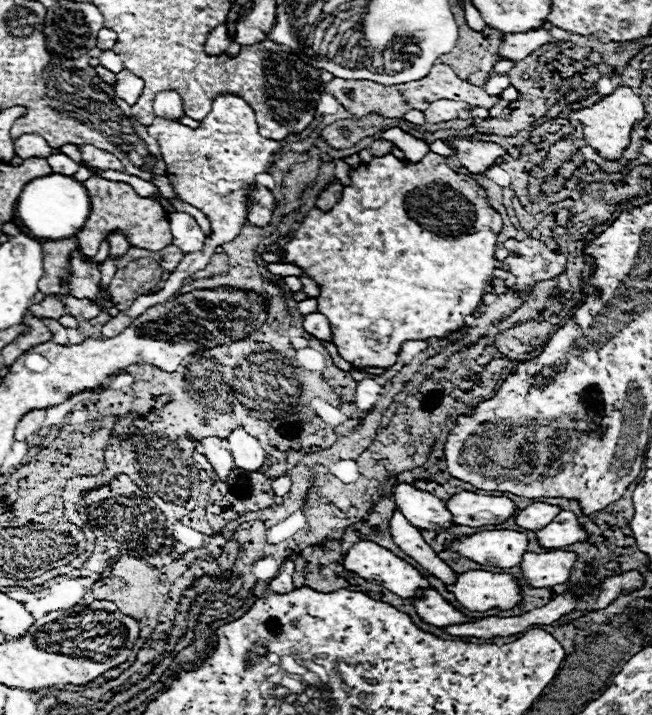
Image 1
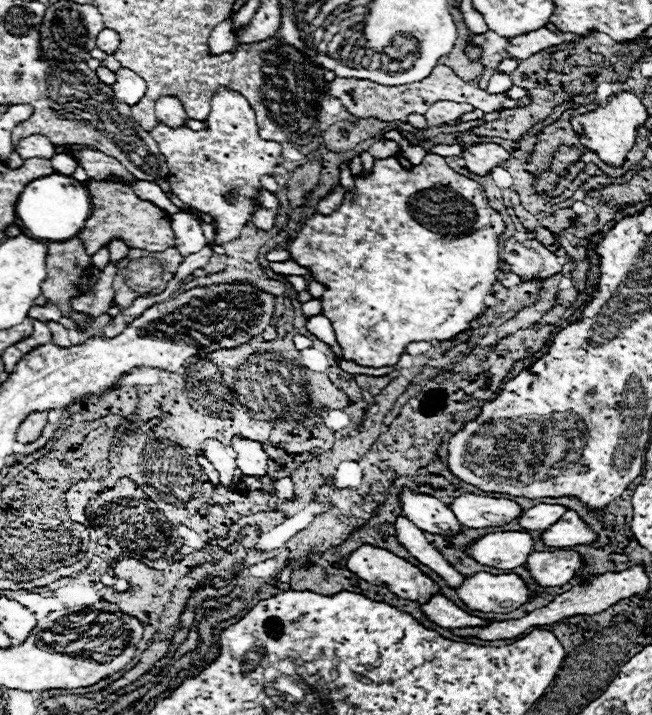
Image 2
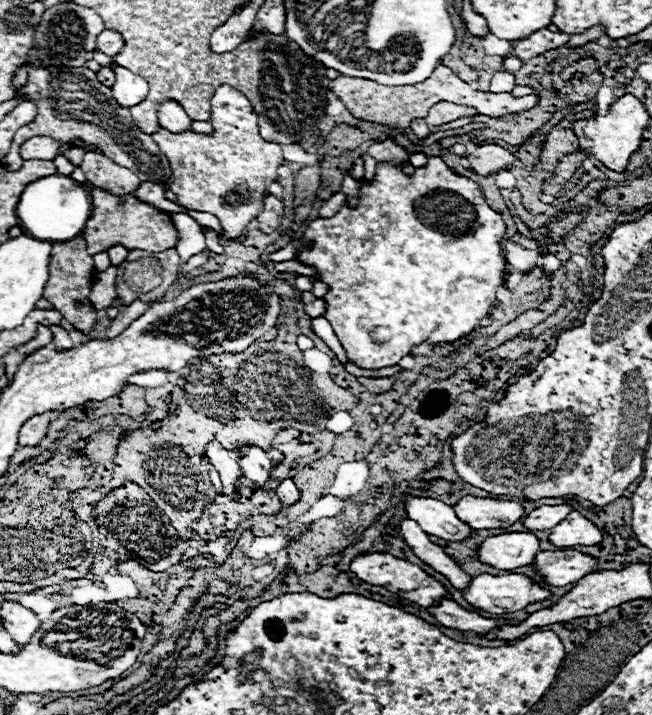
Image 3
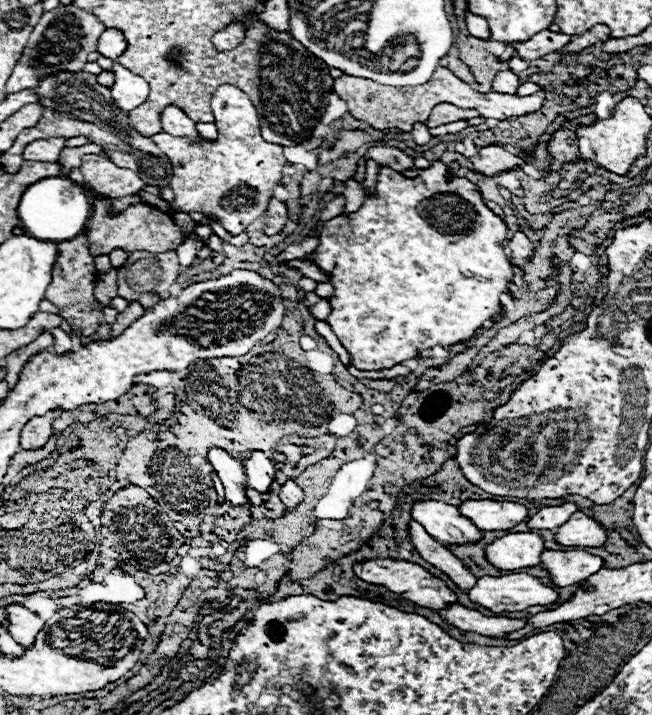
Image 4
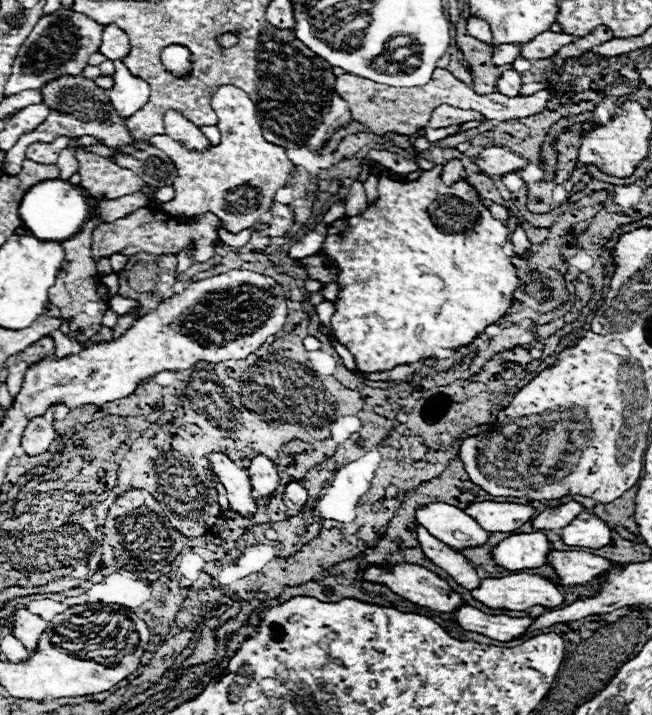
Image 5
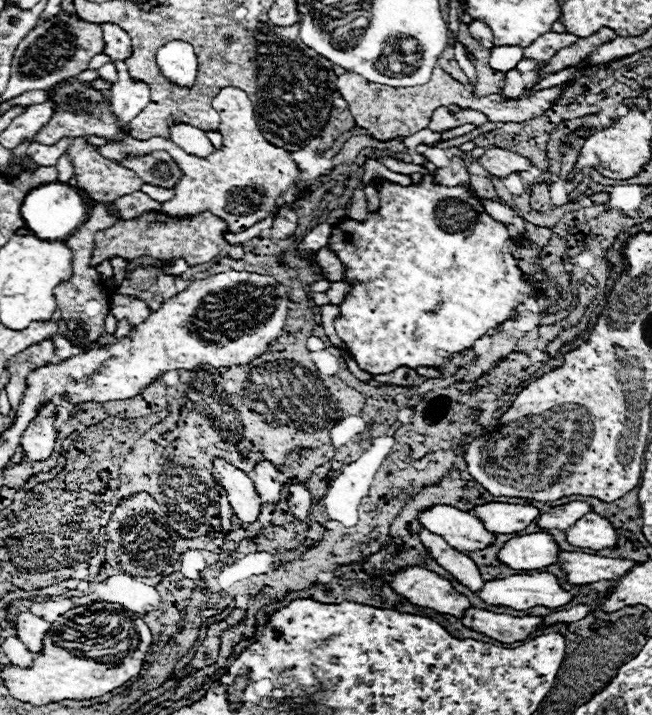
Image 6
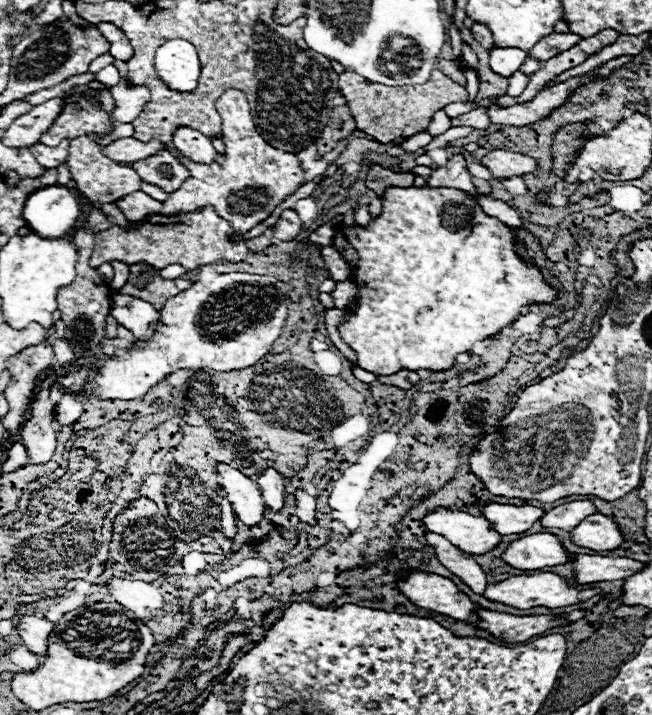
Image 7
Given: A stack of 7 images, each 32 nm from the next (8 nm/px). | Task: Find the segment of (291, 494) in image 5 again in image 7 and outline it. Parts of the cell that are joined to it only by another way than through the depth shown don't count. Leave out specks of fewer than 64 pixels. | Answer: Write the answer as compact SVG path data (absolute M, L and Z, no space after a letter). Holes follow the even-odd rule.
M298 490L296 492L296 500L298 500L298 508L296 508L296 514L302 522L314 526L318 524L319 520L317 519L317 499Z

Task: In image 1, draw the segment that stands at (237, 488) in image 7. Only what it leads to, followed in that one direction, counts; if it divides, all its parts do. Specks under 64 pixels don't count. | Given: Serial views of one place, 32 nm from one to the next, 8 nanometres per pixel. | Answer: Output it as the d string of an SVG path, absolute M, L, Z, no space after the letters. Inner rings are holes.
M210 436L210 438L204 438L202 440L202 450L204 450L202 454L214 466L218 478L224 480L224 482L228 482L228 476L234 470L234 458L232 458L230 448L222 440Z

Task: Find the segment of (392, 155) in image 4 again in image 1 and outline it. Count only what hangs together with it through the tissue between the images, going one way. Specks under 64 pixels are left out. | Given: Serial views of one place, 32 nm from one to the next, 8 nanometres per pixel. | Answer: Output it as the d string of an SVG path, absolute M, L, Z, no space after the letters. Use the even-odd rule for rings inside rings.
M376 140L370 144L370 152L372 156L386 156L386 154L392 154L392 148L394 148L394 142L388 142L388 140Z

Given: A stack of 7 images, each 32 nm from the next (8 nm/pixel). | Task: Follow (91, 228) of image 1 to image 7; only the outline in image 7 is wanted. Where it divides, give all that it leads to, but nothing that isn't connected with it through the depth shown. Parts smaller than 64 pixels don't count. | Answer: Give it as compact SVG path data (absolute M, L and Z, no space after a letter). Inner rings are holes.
M200 208L196 212L186 212L184 216L162 216L152 214L138 224L122 230L112 226L94 236L94 252L90 258L90 268L98 268L104 262L120 260L128 266L146 262L154 270L162 270L170 264L182 264L184 270L196 270L198 266L222 264L222 262L242 262L248 254L248 240L230 240L236 236L234 226L218 216L214 208Z

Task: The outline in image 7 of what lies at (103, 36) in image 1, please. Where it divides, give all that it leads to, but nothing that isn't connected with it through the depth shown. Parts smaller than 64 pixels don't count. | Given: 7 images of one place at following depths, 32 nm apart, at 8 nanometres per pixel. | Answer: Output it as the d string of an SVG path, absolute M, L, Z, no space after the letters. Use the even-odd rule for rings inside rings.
M100 22L98 30L102 32L102 36L110 42L110 54L116 60L130 60L132 58L132 46L128 42L128 38L110 22Z

